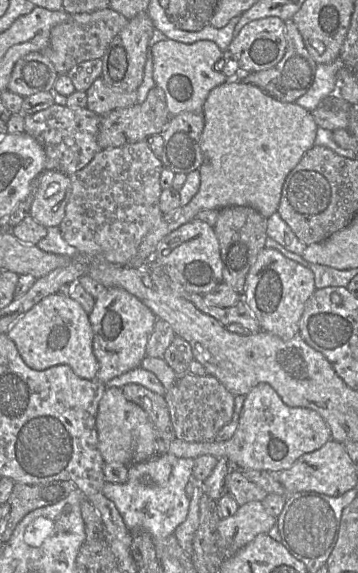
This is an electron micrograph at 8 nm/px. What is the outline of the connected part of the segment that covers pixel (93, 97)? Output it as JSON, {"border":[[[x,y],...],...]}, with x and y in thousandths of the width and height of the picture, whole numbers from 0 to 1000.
{"border":[[[274,134],[240,159],[243,188],[274,201],[296,201],[327,188],[369,185],[385,178],[383,161],[324,159]]]}

